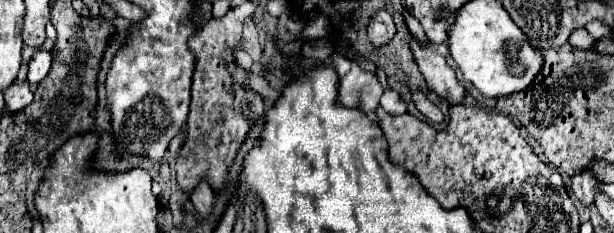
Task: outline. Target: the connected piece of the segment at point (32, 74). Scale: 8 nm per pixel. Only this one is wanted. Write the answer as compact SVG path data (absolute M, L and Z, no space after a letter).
M37 50L29 62L29 74L27 74L27 82L29 84L37 84L39 80L43 80L47 76L51 68L51 54L45 50Z

